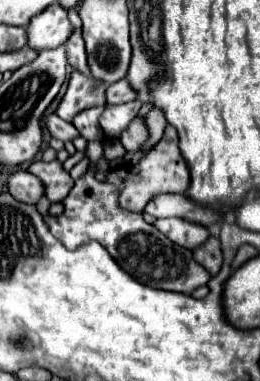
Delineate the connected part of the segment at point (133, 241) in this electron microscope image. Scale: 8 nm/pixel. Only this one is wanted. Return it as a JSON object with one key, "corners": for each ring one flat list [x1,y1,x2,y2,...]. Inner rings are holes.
{"corners":[[89,170,81,180,77,180,63,204,65,212,59,218,45,216,45,222,53,236,57,236,57,240,61,240,67,248,77,248,79,244,97,240,119,266,129,268,139,282,153,288,191,294,191,290,209,284,211,274,193,260,191,250,167,240,155,226,147,224,141,214,121,210,117,204,117,190,111,188,111,184,99,182,95,172],[131,258,135,258,135,264,129,264]]}

